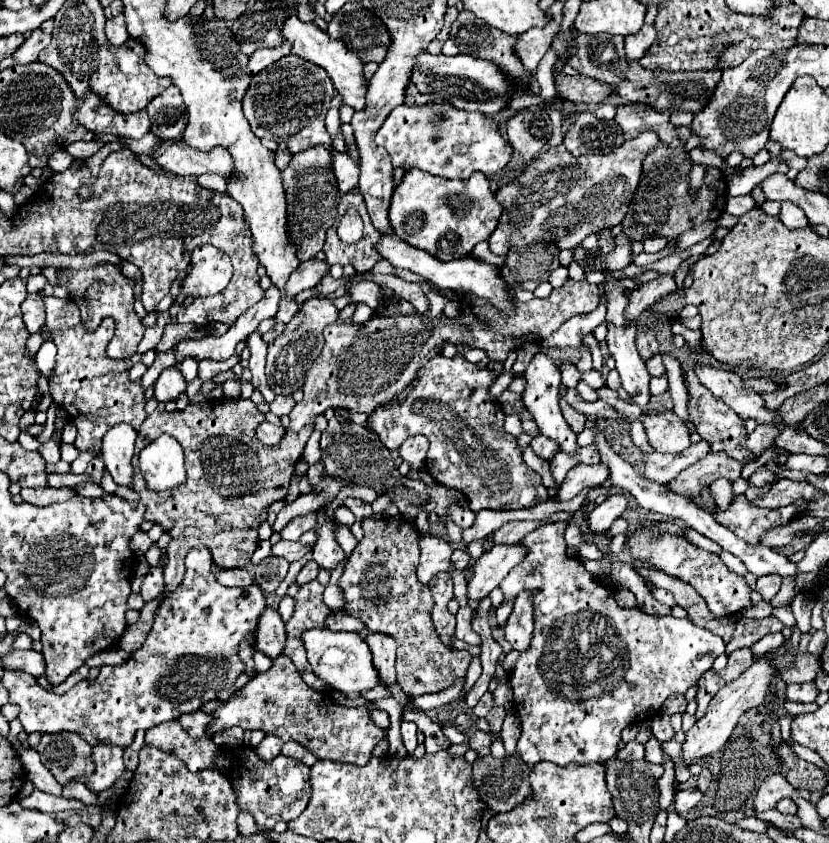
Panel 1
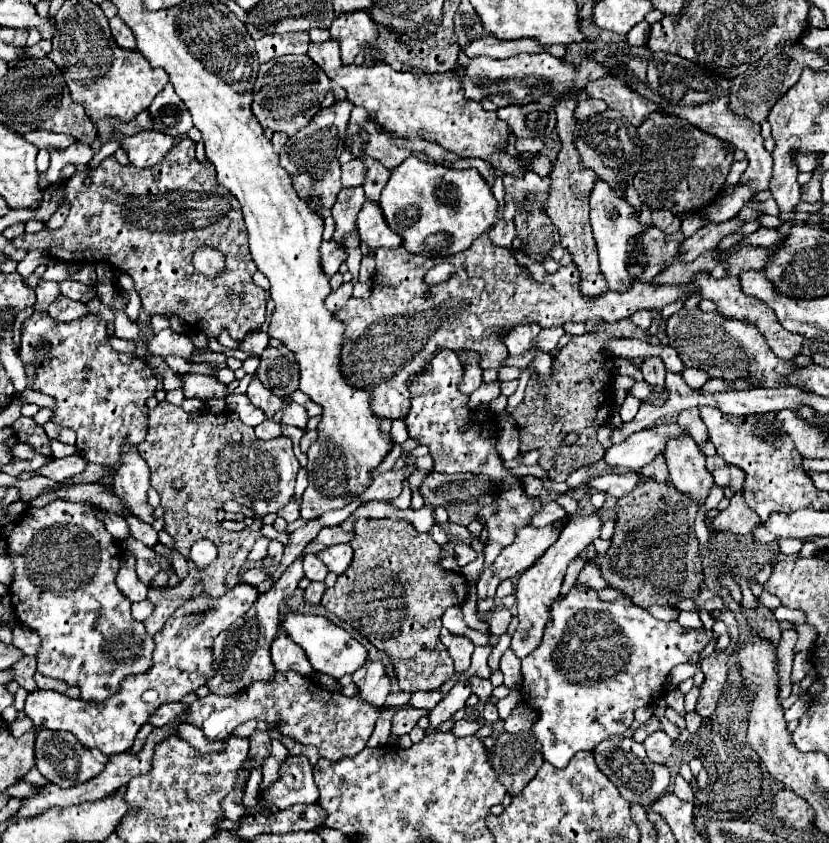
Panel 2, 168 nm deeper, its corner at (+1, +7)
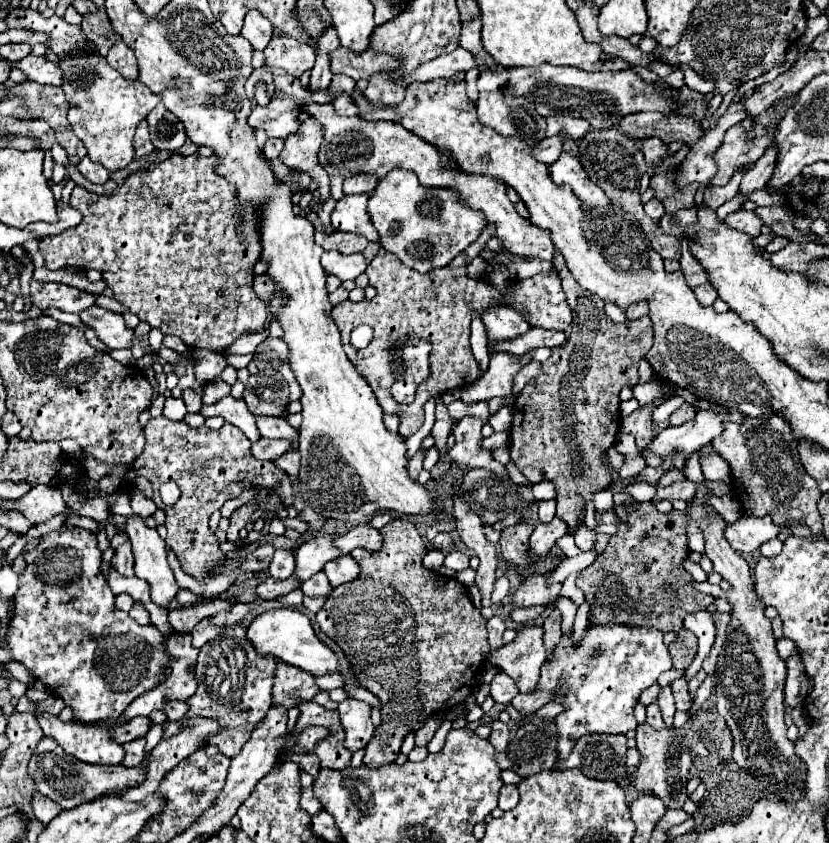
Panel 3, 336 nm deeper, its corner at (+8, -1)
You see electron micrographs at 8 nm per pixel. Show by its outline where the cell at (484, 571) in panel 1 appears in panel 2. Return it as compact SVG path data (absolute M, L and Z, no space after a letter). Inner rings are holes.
M544 526L544 528L520 528L516 532L516 538L510 546L506 546L500 556L494 560L494 576L500 580L514 578L522 574L532 562L536 562L552 542L556 542L560 530L554 526Z

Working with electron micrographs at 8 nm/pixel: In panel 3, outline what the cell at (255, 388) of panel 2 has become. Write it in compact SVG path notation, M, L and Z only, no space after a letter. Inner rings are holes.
M257 418L257 426L263 438L271 440L289 440L291 450L297 450L299 432L285 418Z

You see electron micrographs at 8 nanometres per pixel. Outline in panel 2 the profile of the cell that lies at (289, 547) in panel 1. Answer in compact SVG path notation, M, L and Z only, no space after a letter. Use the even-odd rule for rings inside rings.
M338 526L322 528L318 532L318 536L310 544L306 544L304 554L308 554L308 552L310 554L318 554L320 550L324 550L324 548L328 548L332 544L340 544L340 542L348 542L348 540L352 540L352 532L342 532Z

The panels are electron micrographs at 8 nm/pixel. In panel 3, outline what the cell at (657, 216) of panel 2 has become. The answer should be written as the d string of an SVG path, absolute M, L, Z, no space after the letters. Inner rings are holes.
M651 198L651 200L645 204L645 214L651 216L653 220L659 220L659 218L665 214L665 208L663 208L663 204L661 204L657 198Z

